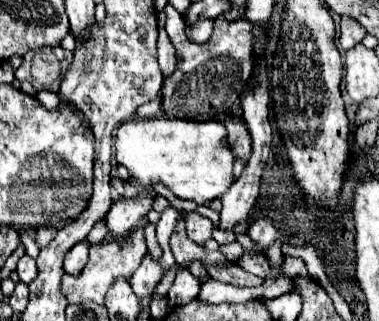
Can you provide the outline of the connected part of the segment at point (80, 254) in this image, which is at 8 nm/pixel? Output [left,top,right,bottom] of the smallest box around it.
[64,242,88,276]

